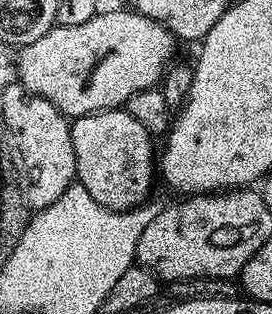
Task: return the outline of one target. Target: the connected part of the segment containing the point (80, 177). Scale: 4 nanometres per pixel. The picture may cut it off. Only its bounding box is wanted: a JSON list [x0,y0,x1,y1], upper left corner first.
[71,110,154,212]

